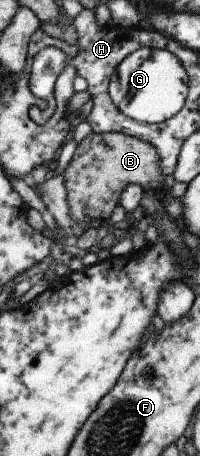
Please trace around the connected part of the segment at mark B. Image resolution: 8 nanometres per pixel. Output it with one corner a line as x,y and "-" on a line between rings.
119,132
87,134
77,145
77,149
64,171
69,215
81,229
97,228
111,217
111,212
119,205
120,193
129,183
143,187
145,191
158,191
165,181
159,167
159,157
153,145
141,139

